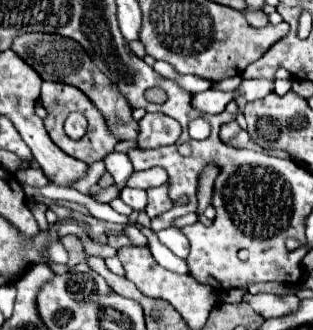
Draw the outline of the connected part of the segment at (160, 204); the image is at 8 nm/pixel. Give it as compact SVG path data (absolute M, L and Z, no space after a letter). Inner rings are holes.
M166 184L148 190L148 204L146 204L146 214L148 216L158 216L158 214L162 214L162 212L166 212L170 208L172 208L172 202L168 198Z

